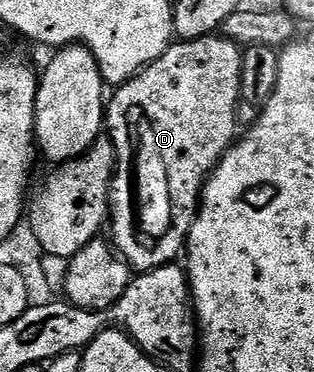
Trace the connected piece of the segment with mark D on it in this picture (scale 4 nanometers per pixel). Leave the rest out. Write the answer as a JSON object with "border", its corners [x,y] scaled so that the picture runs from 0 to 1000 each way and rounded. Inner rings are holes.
{"border":[[[707,97],[570,108],[535,124],[497,167],[376,234],[357,263],[350,255],[334,328],[344,341],[379,341],[347,360],[373,427],[350,505],[347,640],[420,728],[548,712],[567,696],[557,691],[586,680],[602,624],[634,583],[646,505],[768,349],[758,285],[774,142],[764,124]]]}

